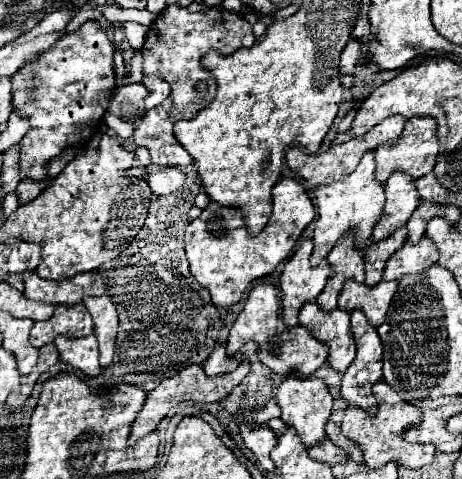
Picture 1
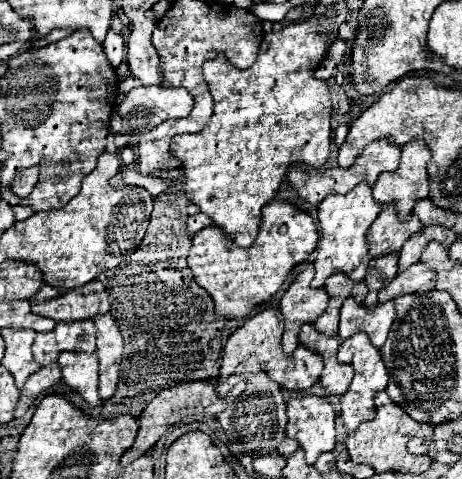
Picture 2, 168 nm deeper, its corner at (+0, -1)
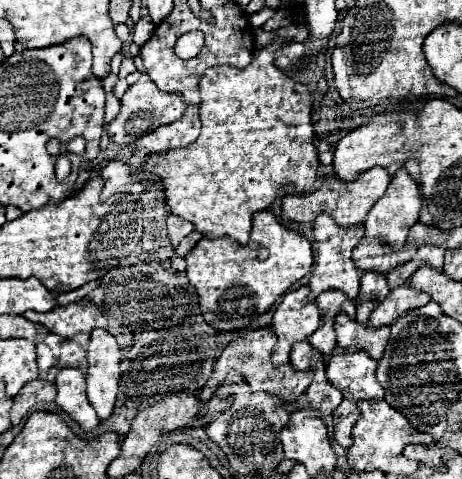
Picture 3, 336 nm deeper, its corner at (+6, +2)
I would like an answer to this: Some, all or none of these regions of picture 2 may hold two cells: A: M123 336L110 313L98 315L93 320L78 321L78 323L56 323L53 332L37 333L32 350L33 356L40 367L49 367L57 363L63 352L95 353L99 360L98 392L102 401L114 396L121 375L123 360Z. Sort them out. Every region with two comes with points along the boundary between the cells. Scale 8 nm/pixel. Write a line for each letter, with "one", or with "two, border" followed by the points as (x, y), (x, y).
A: two, border (93, 320), (95, 336), (95, 352)

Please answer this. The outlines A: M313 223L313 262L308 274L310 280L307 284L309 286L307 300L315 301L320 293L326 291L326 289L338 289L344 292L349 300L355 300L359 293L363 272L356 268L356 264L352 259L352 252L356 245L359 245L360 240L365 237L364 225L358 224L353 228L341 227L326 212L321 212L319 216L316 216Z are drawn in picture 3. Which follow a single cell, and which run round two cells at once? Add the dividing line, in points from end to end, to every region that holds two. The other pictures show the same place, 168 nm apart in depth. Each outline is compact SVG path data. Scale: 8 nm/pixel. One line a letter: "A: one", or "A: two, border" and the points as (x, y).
A: one

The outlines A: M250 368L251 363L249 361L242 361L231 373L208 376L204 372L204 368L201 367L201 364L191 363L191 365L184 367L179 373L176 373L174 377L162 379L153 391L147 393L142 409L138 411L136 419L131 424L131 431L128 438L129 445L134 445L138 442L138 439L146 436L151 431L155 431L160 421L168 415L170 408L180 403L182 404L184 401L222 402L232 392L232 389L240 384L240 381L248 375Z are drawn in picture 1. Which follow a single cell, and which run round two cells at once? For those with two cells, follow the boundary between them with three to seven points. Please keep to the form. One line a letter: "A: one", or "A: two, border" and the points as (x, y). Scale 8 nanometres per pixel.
A: one

